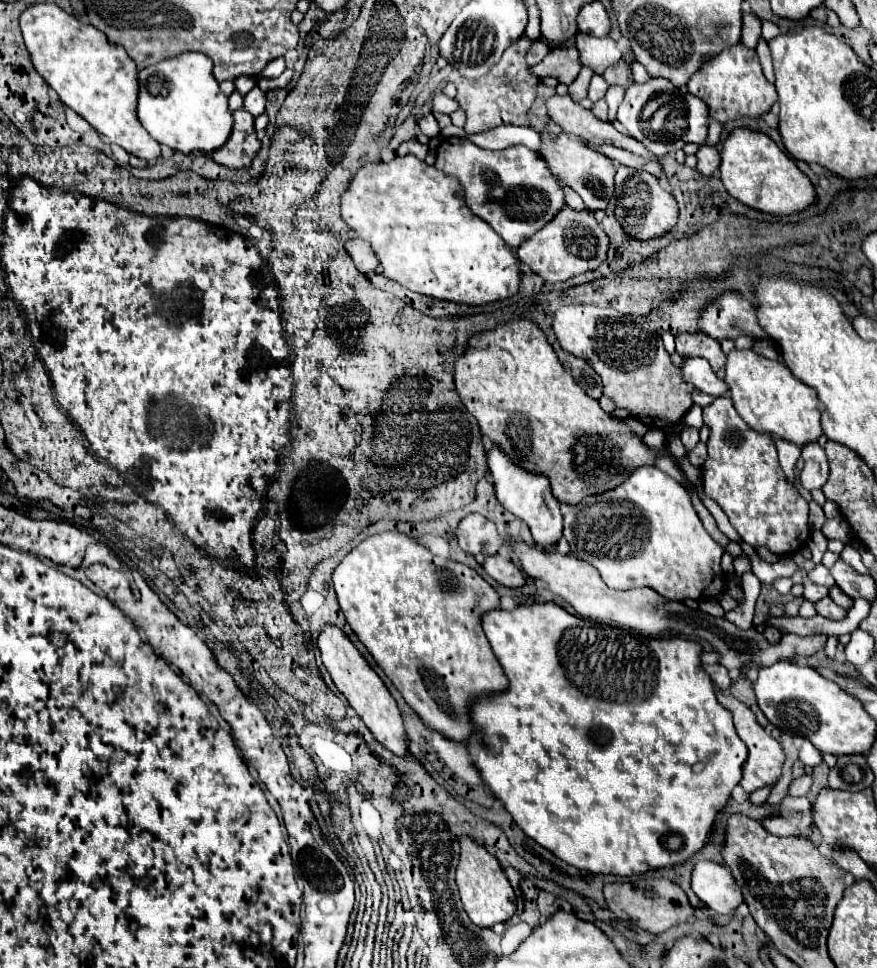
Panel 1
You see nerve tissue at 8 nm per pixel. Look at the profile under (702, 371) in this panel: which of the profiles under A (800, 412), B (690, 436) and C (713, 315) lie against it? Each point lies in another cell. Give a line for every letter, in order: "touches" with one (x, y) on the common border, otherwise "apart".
A: touches (726, 385)
B: apart
C: apart

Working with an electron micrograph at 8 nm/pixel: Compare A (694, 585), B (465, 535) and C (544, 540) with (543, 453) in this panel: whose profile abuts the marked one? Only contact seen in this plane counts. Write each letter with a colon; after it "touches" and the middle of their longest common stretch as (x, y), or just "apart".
A: touches (612, 488)
B: apart
C: touches (529, 472)

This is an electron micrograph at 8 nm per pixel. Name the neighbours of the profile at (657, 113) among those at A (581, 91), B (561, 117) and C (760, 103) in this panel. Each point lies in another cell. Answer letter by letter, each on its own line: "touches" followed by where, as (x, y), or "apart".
A: apart
B: touches (643, 145)
C: touches (701, 100)

